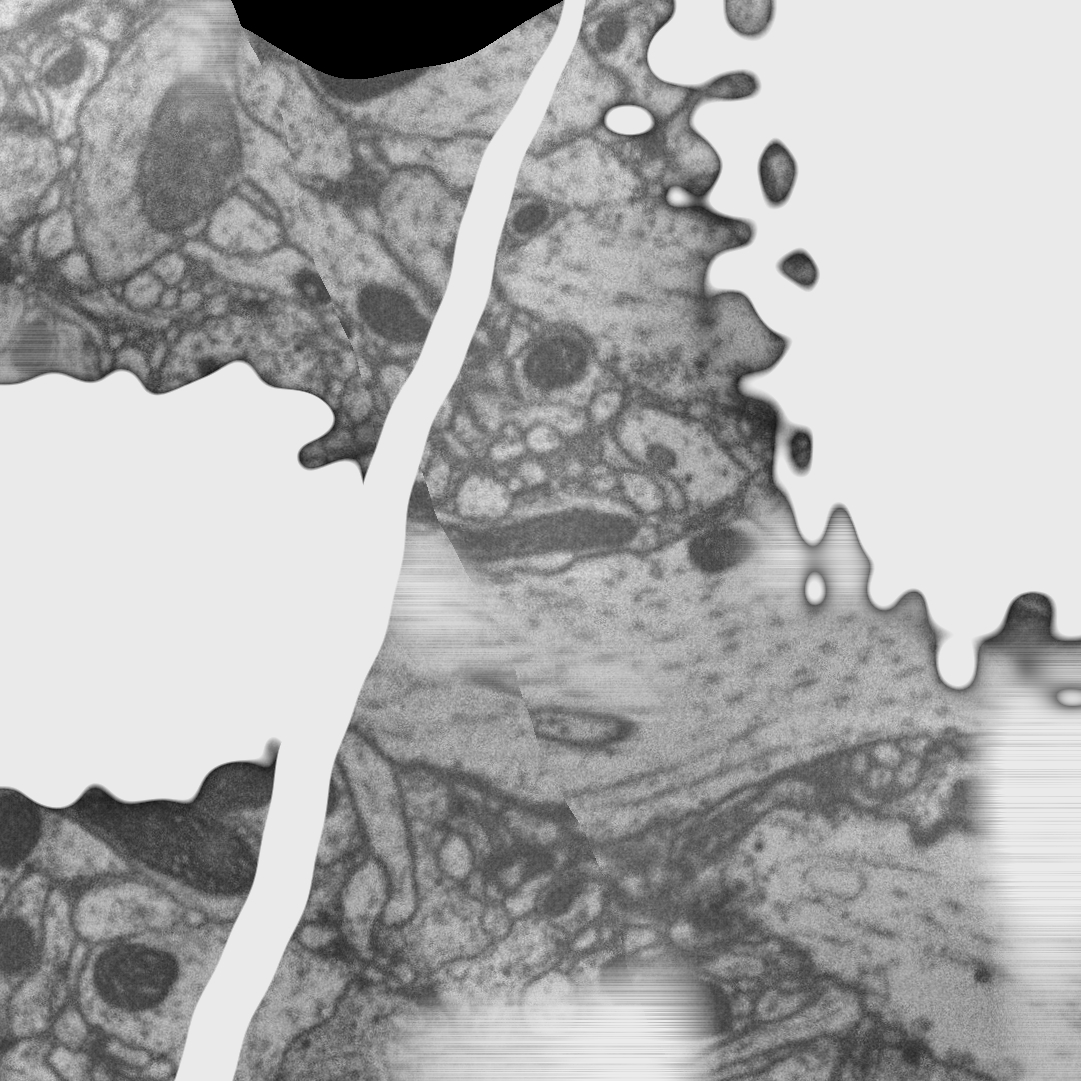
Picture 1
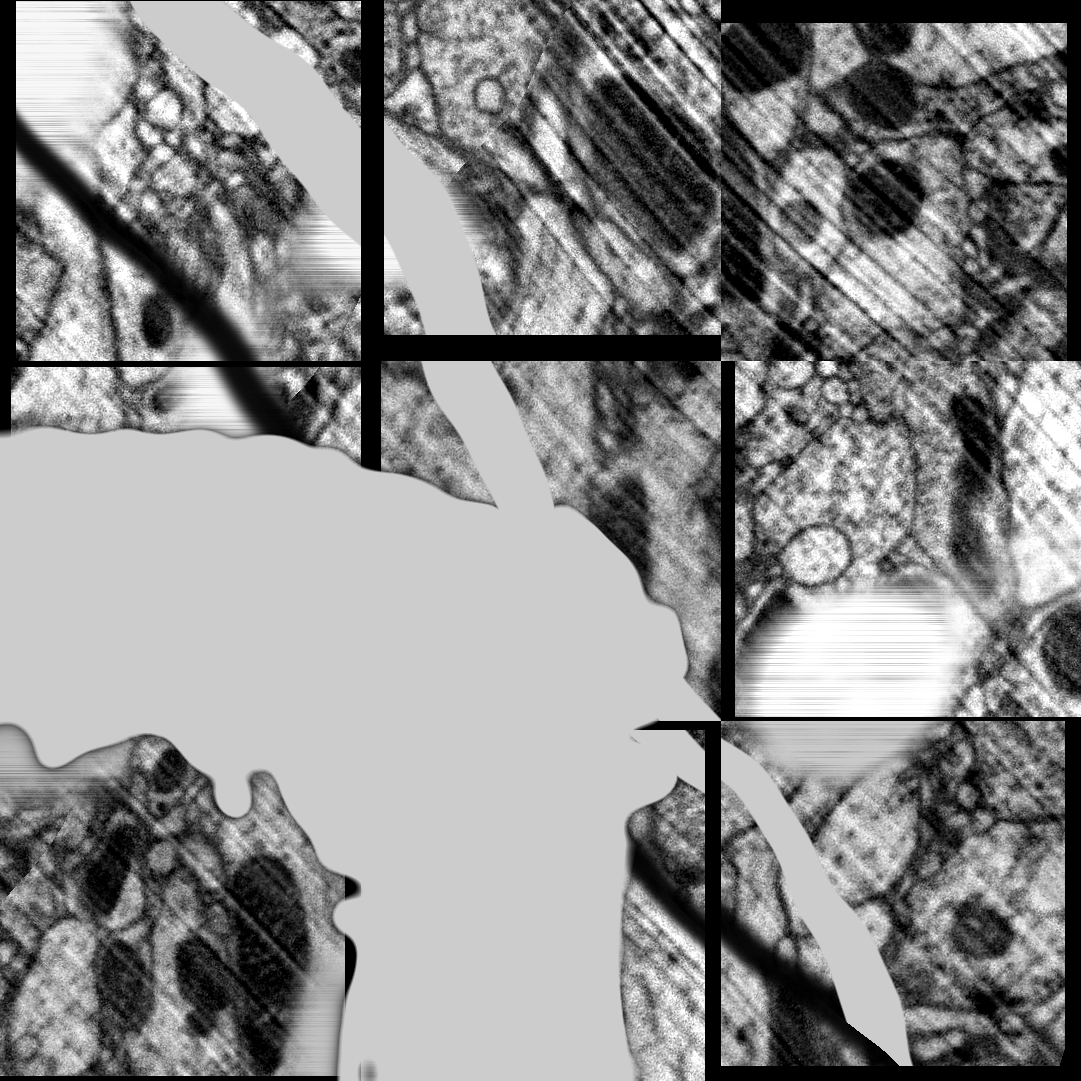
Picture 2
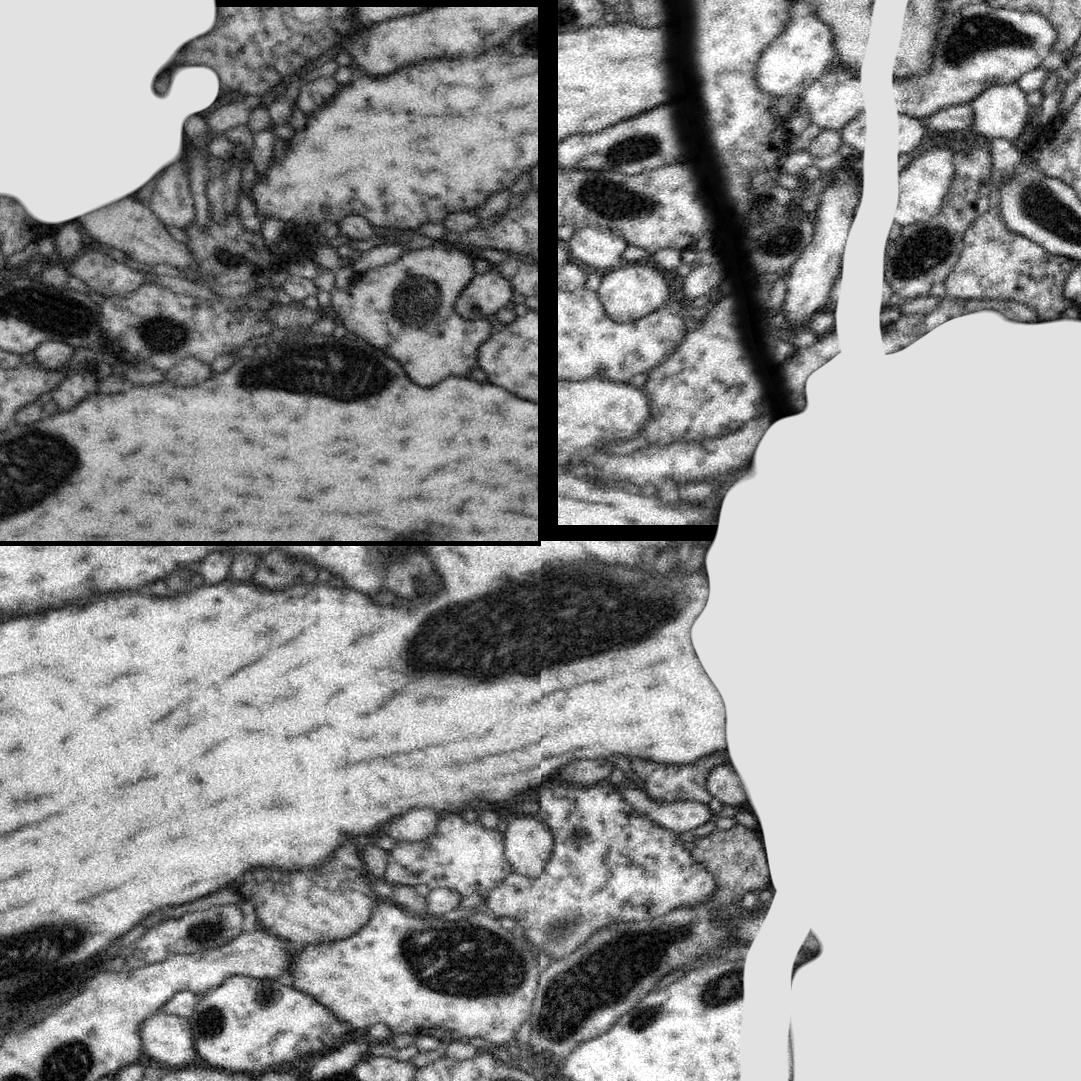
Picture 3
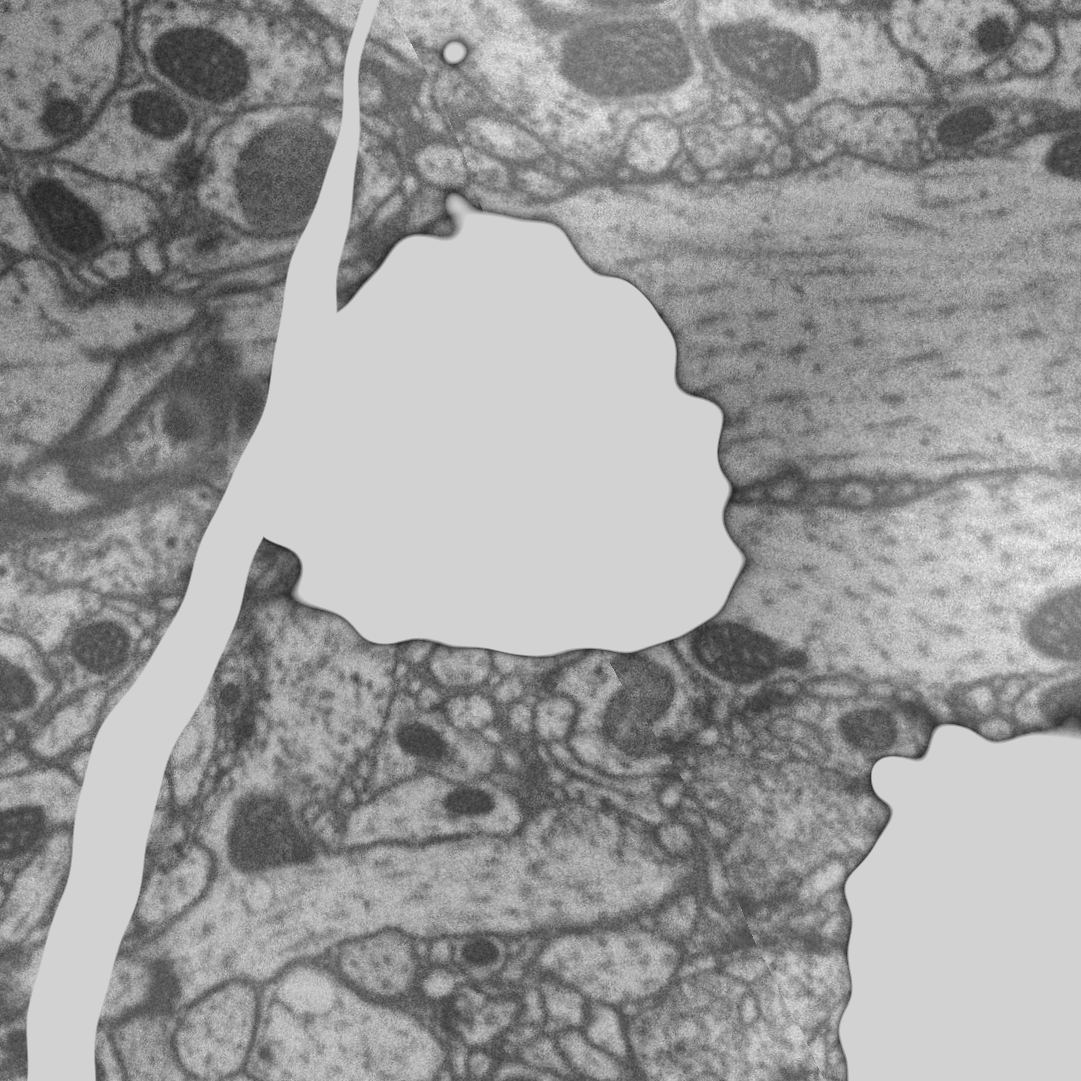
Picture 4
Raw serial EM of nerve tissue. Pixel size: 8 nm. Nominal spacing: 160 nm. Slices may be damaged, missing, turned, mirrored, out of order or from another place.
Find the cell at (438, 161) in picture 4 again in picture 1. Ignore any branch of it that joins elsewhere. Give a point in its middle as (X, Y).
(369, 778)

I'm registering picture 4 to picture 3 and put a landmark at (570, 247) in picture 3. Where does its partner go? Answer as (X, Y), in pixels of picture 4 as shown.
(500, 730)

